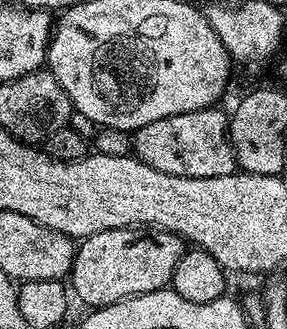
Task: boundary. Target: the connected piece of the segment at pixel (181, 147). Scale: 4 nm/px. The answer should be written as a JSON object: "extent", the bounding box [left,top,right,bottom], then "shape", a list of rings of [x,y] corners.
{"extent":[134,106,237,177],"shape":[[[219,106],[194,109],[190,113],[182,113],[174,117],[166,117],[162,121],[150,121],[150,125],[139,127],[134,133],[136,148],[134,154],[150,169],[158,169],[158,173],[170,173],[174,177],[222,177],[237,174],[236,155],[232,151],[232,141],[228,137],[229,112],[219,111]]]}

